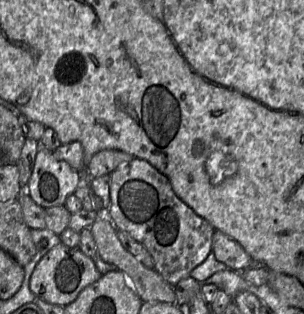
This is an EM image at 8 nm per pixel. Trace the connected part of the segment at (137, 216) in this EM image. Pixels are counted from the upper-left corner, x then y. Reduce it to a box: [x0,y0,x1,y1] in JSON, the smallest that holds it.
[105,157,215,285]

